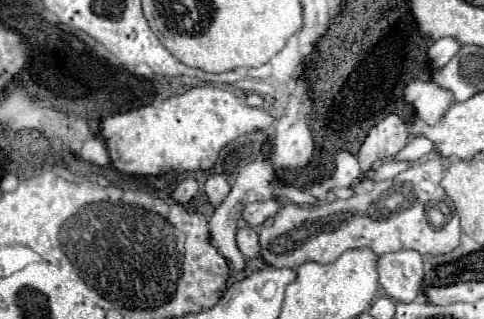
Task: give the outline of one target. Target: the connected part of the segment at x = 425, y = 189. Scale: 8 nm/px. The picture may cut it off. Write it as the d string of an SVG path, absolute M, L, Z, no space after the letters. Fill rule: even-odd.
M430 158L400 172L394 180L376 182L372 192L360 192L348 200L334 200L302 208L288 202L274 224L262 228L260 256L276 268L298 268L302 260L320 264L334 262L346 248L370 246L378 254L416 250L422 254L446 254L460 242L460 220L452 200L440 186L444 164L440 158ZM384 204L406 204L406 208L388 210ZM306 226L306 238L300 232Z

